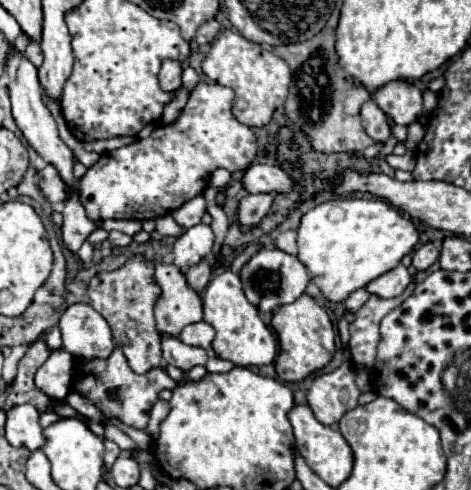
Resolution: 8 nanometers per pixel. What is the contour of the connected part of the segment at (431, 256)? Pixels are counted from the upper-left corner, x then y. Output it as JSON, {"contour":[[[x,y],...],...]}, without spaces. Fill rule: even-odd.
{"contour":[[[429,242],[425,246],[419,246],[415,252],[413,252],[413,266],[417,270],[429,270],[429,266],[433,266],[439,258],[439,252],[437,248]]]}

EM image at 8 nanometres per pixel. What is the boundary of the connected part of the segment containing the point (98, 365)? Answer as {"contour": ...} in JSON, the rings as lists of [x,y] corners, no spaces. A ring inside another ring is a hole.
{"contour":[[[115,348],[115,352],[107,360],[81,362],[77,364],[77,368],[79,368],[79,380],[75,380],[73,388],[85,398],[89,398],[105,416],[119,418],[123,424],[139,428],[139,430],[147,426],[147,418],[149,418],[147,412],[157,400],[157,394],[165,388],[177,386],[177,382],[171,380],[167,372],[163,372],[163,368],[153,368],[147,374],[135,374],[129,368],[121,348]]]}

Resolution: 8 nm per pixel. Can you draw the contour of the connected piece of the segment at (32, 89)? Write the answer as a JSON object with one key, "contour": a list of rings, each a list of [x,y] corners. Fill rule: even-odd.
{"contour":[[[11,50],[11,54],[7,56],[7,74],[9,74],[9,96],[11,96],[11,104],[13,104],[13,118],[19,126],[19,130],[23,132],[27,142],[43,156],[43,160],[53,164],[59,170],[59,176],[63,178],[63,182],[71,186],[73,180],[75,180],[73,178],[73,152],[59,138],[57,124],[55,124],[53,116],[49,114],[47,106],[41,100],[43,90],[41,90],[41,84],[39,84],[37,68],[25,58],[23,52]]]}

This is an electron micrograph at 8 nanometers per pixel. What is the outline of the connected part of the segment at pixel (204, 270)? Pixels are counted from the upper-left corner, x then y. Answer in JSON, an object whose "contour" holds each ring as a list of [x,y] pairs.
{"contour":[[[201,260],[197,266],[193,266],[187,272],[187,284],[197,294],[201,294],[205,290],[205,286],[209,284],[209,280],[211,280],[211,268],[209,268],[209,262],[207,260]]]}

